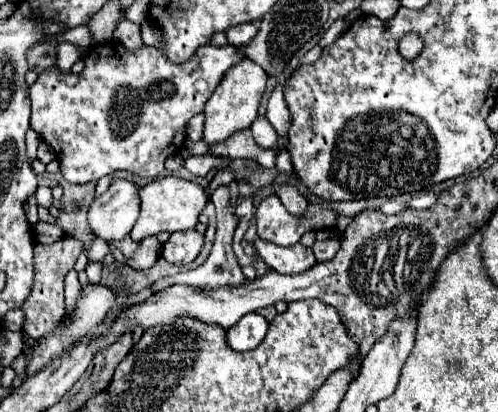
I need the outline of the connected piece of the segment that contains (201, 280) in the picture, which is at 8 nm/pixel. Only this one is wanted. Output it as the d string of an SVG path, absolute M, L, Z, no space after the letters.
M219 186L213 194L211 194L211 202L215 204L217 208L217 236L215 236L215 242L213 242L213 248L211 248L211 254L207 256L207 260L199 266L199 268L193 268L193 270L185 270L185 272L179 272L175 276L169 276L169 278L161 278L153 284L153 290L165 290L169 288L171 284L189 284L189 286L199 286L199 288L223 288L223 286L243 286L247 284L249 280L241 274L241 266L233 254L233 232L235 232L235 226L237 226L237 216L231 212L231 206L229 206L229 188L227 186Z

